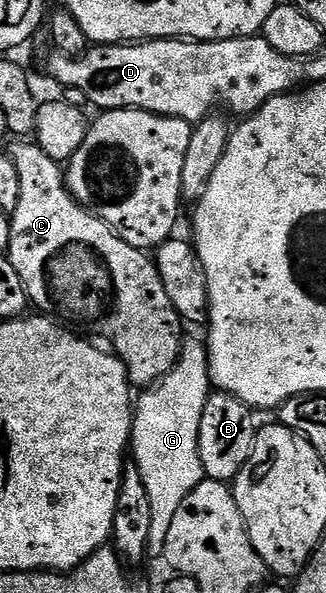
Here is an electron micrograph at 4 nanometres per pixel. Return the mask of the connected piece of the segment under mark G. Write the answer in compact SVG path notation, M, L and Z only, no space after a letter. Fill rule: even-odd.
M187 339L172 370L168 370L157 384L145 389L134 404L134 429L130 431L133 455L135 452L135 457L146 456L144 468L147 473L158 472L162 480L178 480L178 500L188 498L204 479L198 439L200 418L204 418L204 406L211 391L206 345L201 339Z

